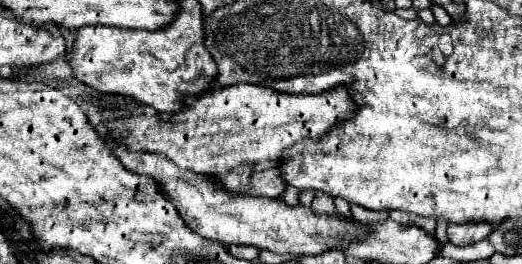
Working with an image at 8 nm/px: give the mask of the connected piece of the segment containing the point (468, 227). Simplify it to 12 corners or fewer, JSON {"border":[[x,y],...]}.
{"border":[[448,224],[448,240],[470,246],[494,230],[492,224]]}

